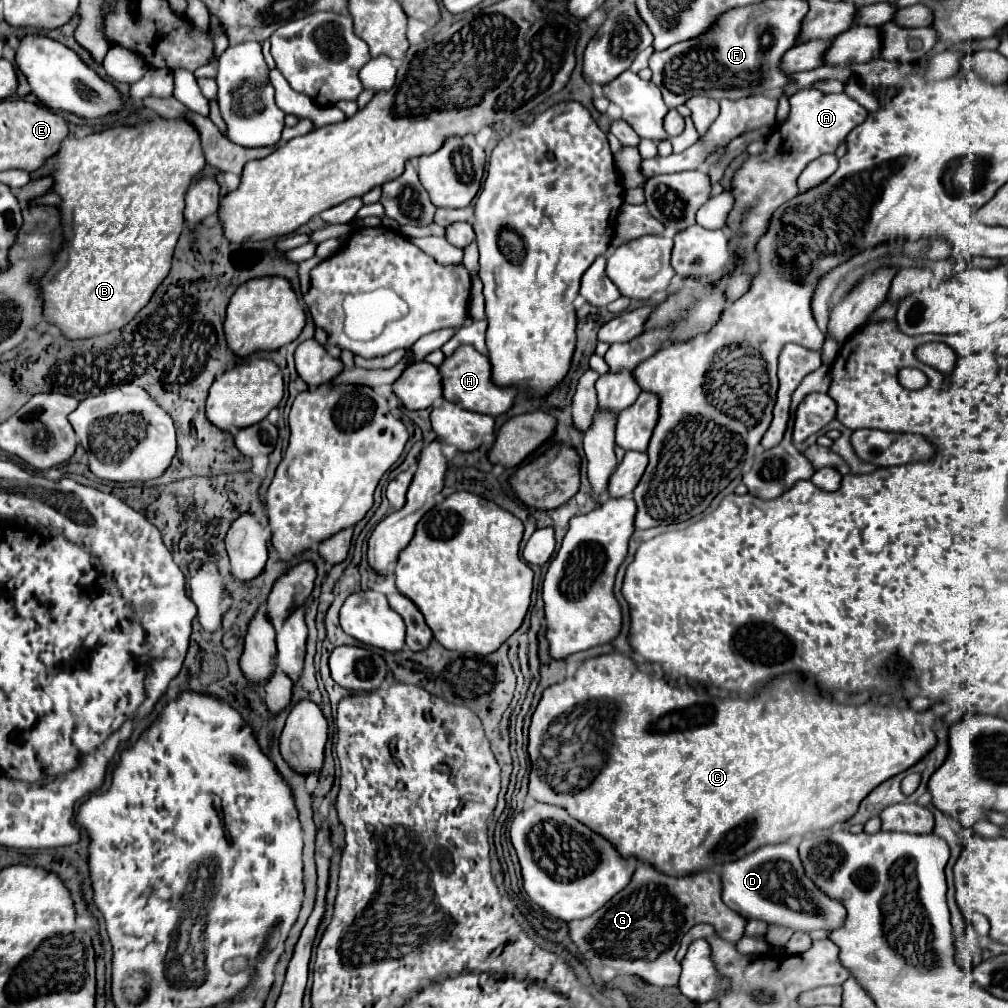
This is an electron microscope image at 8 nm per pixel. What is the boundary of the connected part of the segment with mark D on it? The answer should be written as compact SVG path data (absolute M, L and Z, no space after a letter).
M790 842L768 844L740 860L722 864L720 880L724 904L746 920L758 918L768 924L788 926L800 932L818 928L830 932L832 928L838 928L846 916L842 904L836 904L836 900L828 900L828 896L824 896L824 892L820 892L816 884L808 880L808 876L804 876L798 848Z

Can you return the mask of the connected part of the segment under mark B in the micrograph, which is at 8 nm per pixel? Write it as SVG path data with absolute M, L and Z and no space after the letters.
M152 118L138 126L114 126L86 138L68 138L46 166L32 172L32 178L52 174L54 190L64 198L60 204L66 246L56 256L50 272L40 280L44 316L70 338L92 338L128 324L152 298L172 266L172 252L184 228L184 198L206 158L198 130L186 120Z

